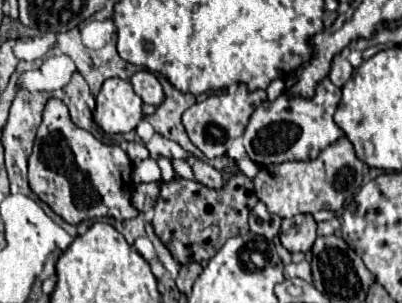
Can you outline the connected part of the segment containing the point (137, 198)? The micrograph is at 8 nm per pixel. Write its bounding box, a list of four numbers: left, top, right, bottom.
[132,183,160,213]

